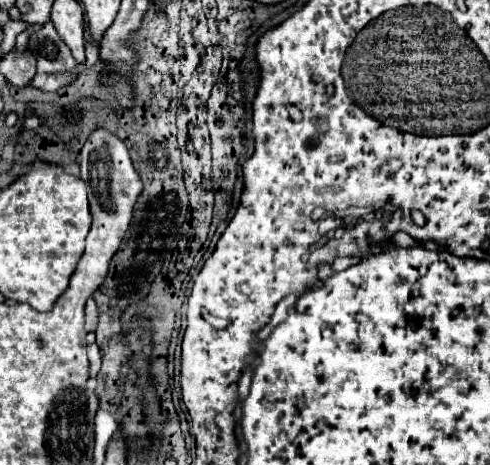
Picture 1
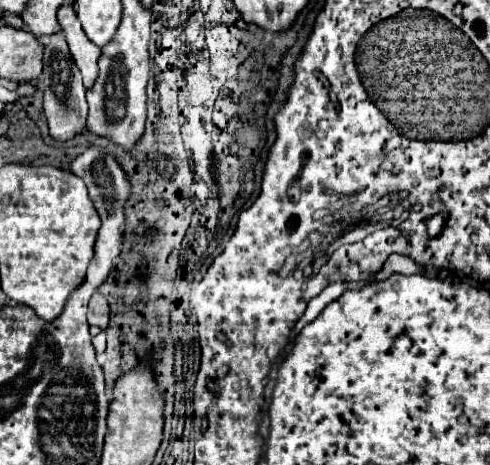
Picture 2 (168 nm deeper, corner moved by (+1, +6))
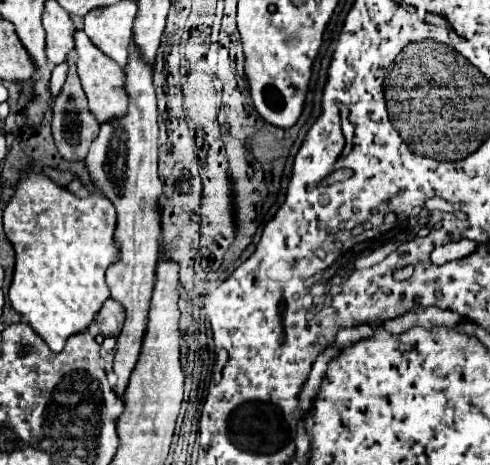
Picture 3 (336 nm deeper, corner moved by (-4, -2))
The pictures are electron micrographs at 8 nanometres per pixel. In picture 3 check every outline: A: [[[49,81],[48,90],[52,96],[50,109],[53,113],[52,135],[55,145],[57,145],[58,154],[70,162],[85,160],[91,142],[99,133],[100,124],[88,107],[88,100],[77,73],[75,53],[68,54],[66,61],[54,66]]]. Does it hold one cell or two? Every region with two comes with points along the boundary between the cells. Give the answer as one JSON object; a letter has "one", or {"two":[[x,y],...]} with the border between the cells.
{"A":{"two":[[66,61],[68,67],[66,76],[60,91],[52,98]]}}

